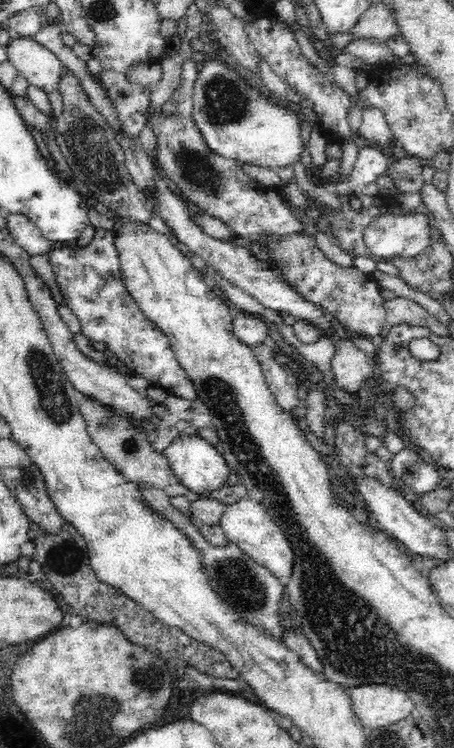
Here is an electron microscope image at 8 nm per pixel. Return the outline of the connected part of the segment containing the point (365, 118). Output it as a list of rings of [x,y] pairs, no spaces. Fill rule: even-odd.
[[[379,108],[362,109],[362,122],[358,134],[364,143],[376,142],[377,146],[396,146],[392,143],[395,136],[387,124],[384,113]]]

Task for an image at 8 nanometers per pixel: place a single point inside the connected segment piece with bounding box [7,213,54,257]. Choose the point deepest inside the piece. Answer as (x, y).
(26, 234)

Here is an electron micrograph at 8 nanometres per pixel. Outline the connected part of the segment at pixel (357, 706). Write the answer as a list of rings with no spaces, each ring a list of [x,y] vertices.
[[[355,683],[345,690],[350,695],[355,716],[370,730],[394,724],[416,711],[415,702],[408,693],[396,686]]]

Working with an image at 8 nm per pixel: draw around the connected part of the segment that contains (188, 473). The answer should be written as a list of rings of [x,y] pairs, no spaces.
[[[199,434],[179,435],[162,452],[168,459],[178,482],[199,496],[206,496],[210,492],[222,488],[228,482],[228,476],[232,472],[226,459],[218,452],[217,447],[202,439]]]

